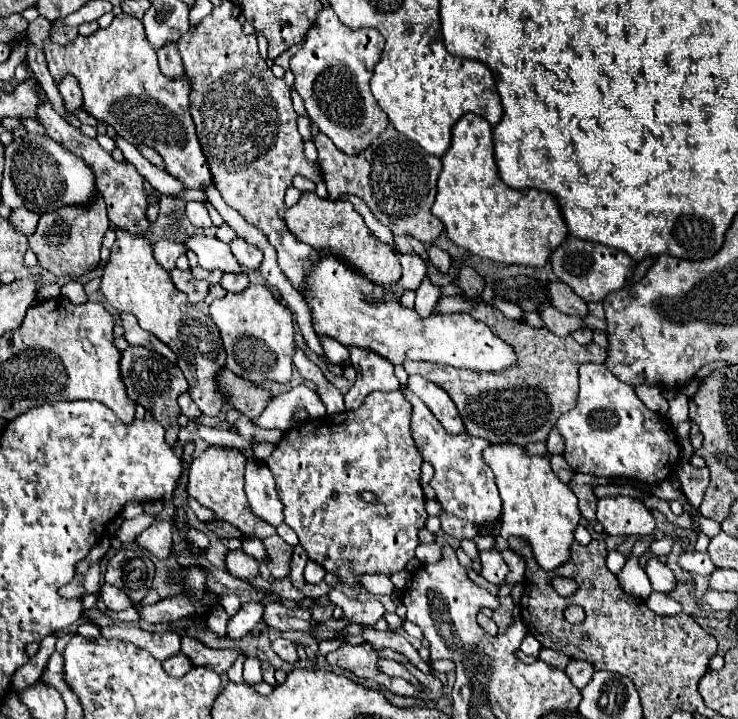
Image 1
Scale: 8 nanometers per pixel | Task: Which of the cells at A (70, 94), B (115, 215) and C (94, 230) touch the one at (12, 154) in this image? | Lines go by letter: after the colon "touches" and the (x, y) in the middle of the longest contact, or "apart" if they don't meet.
A: apart
B: touches (76, 156)
C: touches (70, 204)

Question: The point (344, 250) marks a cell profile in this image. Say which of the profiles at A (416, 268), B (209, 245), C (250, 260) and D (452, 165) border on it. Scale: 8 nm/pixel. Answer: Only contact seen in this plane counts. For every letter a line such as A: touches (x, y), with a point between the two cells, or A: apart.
A: touches (401, 273)
B: apart
C: apart
D: apart

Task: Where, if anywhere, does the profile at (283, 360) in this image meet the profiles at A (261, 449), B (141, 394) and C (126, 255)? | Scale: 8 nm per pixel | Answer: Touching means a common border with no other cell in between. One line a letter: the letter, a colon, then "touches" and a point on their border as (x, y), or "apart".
A: apart
B: apart
C: touches (220, 338)

